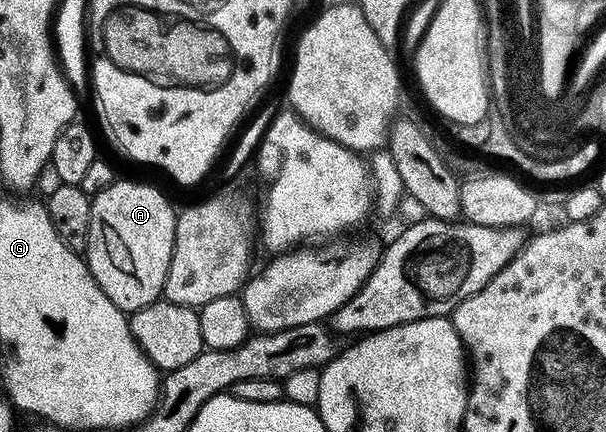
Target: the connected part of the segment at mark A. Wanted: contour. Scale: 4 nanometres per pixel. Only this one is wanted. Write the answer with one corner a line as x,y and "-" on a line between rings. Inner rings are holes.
122,179
101,189
91,200
85,258
105,297
117,309
130,313
160,302
173,257
177,211
157,188

